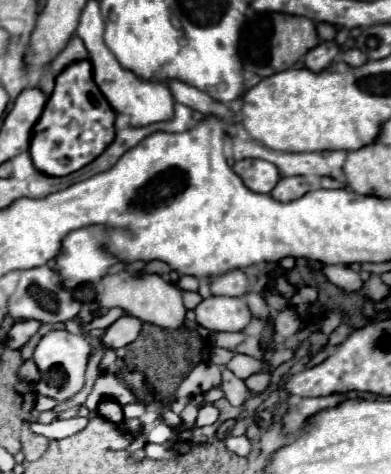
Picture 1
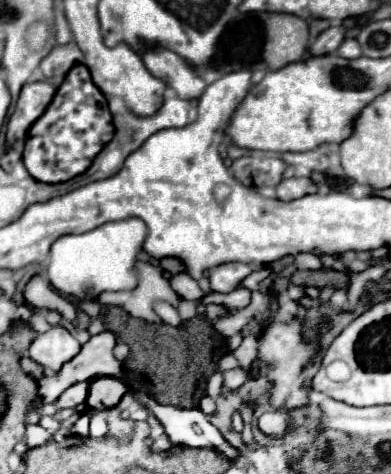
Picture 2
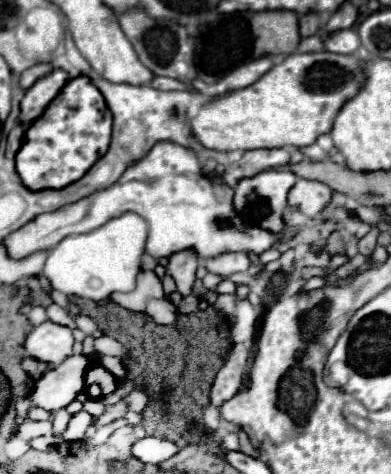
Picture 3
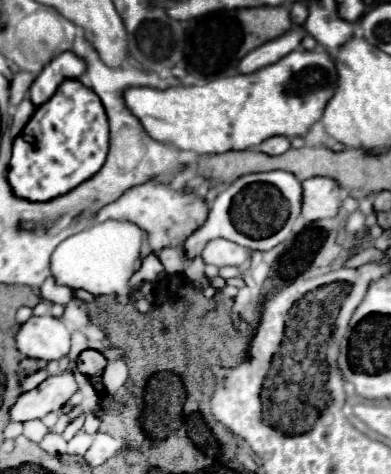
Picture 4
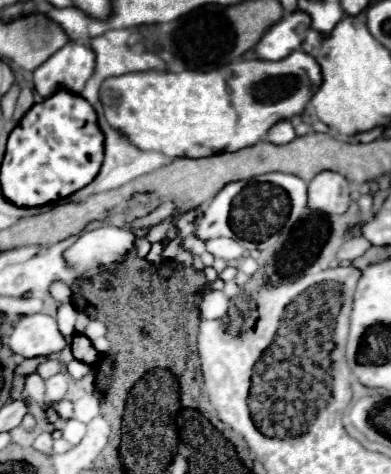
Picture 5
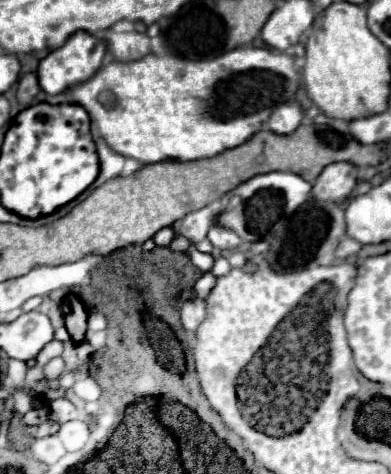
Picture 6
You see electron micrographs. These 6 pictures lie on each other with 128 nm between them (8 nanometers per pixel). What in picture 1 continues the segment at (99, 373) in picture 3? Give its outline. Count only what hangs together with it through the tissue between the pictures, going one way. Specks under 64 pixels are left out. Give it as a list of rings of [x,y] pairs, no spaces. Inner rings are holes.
[[[104,400],[104,402],[100,402],[98,412],[100,412],[106,420],[110,420],[110,422],[114,422],[114,424],[118,424],[118,426],[124,422],[122,406],[120,406],[120,404],[116,404],[114,400]]]

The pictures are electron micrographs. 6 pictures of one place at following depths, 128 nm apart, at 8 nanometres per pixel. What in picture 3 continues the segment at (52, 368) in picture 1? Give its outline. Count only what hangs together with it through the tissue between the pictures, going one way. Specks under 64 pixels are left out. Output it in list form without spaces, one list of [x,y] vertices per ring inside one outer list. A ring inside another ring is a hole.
[[[50,320],[32,328],[26,338],[26,354],[54,366],[62,364],[68,356],[72,356],[72,346],[72,330]]]

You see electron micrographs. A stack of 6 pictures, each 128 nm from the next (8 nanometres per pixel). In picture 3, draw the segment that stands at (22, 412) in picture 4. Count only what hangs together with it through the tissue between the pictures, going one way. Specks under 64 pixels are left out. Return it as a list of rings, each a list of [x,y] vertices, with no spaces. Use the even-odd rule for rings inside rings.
[[[74,354],[54,370],[48,370],[30,394],[32,406],[48,412],[66,408],[84,388],[84,376],[90,366],[100,362],[100,354]]]

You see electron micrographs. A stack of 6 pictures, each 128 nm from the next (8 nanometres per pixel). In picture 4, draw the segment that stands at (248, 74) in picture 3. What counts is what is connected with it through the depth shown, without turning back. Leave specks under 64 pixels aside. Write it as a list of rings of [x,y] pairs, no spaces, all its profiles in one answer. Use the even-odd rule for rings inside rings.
[[[294,26],[290,32],[286,32],[284,36],[270,40],[266,44],[262,44],[260,48],[252,50],[248,56],[244,56],[238,64],[238,72],[240,74],[252,74],[264,66],[270,66],[274,62],[278,62],[280,58],[284,58],[288,52],[296,50],[300,40],[304,36],[304,28],[302,26]]]

